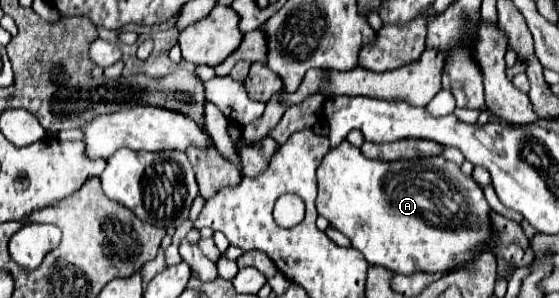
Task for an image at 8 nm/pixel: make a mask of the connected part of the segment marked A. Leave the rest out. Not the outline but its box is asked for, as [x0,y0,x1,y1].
[315,140,495,274]

